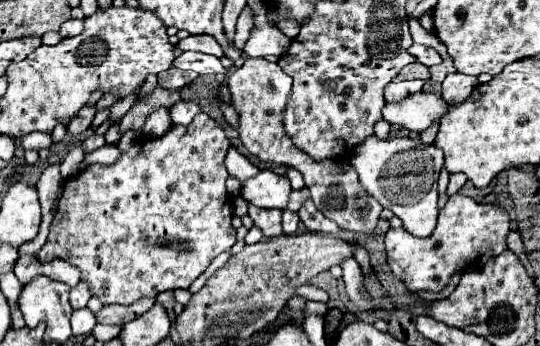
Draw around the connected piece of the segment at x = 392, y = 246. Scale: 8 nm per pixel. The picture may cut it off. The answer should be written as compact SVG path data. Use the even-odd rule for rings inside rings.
M453 194L449 196L445 208L439 212L439 220L431 236L417 238L405 228L391 228L385 234L387 262L391 272L405 282L407 290L441 292L447 288L455 272L481 270L489 258L505 252L509 232L509 212L501 204L477 204L469 196Z

